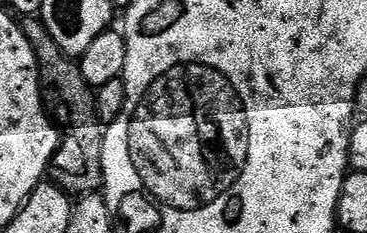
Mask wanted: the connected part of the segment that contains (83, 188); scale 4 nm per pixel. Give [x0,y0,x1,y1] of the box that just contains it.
[20,17,104,197]

